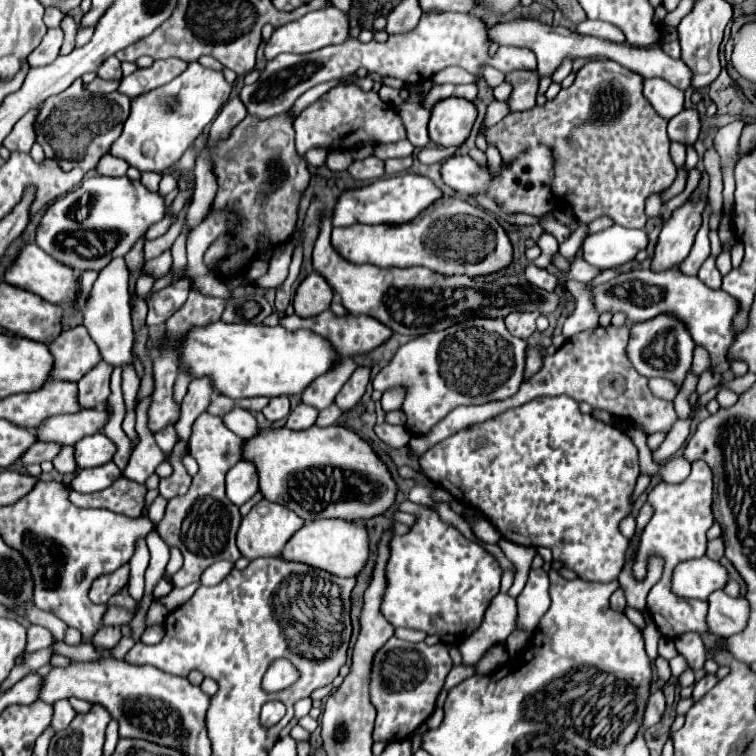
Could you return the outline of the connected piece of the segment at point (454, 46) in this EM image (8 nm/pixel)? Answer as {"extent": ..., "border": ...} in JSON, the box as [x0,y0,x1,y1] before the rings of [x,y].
{"extent":[240,12,536,120],"border":[[[432,12],[420,18],[416,32],[410,32],[408,36],[390,36],[384,44],[376,40],[362,44],[360,40],[350,38],[344,44],[326,46],[310,54],[280,54],[266,64],[264,72],[254,84],[242,88],[240,100],[244,102],[250,116],[266,120],[288,112],[296,98],[316,84],[344,78],[354,74],[358,68],[366,68],[368,72],[376,72],[380,76],[396,76],[406,84],[420,84],[448,66],[460,66],[478,76],[482,64],[492,64],[500,72],[510,72],[518,68],[536,68],[536,56],[532,56],[532,50],[516,46],[500,46],[498,52],[491,56],[487,28],[480,18],[472,14]]]}

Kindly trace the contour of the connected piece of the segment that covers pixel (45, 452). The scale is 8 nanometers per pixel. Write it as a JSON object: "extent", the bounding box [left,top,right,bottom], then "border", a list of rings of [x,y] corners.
{"extent":[20,442,60,466],"border":[[[34,442],[20,458],[20,462],[24,466],[30,466],[30,464],[40,464],[44,460],[52,460],[56,454],[60,452],[60,446],[58,444],[44,444],[44,442]]]}

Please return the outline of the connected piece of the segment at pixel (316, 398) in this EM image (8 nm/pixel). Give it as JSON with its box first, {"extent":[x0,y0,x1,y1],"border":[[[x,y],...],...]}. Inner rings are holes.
{"extent":[302,358,356,410],"border":[[[350,358],[340,360],[340,364],[336,368],[332,368],[332,372],[328,372],[328,376],[318,376],[302,392],[302,402],[312,408],[318,408],[318,410],[328,408],[334,402],[340,388],[344,386],[344,382],[352,376],[354,370],[356,370],[354,360],[350,360]]]}

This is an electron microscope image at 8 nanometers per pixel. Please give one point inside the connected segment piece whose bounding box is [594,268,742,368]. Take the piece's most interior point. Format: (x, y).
(710, 314)

